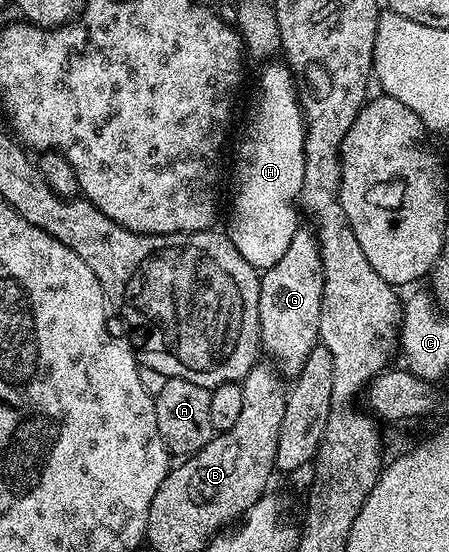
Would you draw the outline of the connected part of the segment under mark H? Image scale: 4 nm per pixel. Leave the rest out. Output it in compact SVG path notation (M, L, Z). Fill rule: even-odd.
M268 63L261 68L265 69L260 73L260 94L256 97L256 110L253 111L252 118L249 119L248 126L244 129L244 138L241 139L240 146L236 149L236 190L232 193L232 210L228 213L228 226L226 226L228 238L232 240L234 247L238 247L238 255L242 255L242 259L246 259L246 263L250 263L258 271L274 267L274 263L278 263L278 259L282 259L286 247L290 247L290 239L294 239L298 228L296 213L298 217L298 202L302 191L302 175L304 174L306 129L304 127L304 111L300 108L300 94L296 91L296 78L292 76L292 71L287 64L272 64L276 63Z

